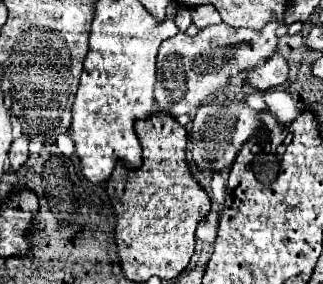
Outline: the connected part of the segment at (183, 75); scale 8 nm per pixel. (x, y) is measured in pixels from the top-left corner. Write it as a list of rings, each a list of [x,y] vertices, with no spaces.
[[[272,21],[262,31],[258,29],[234,29],[226,23],[208,25],[194,37],[178,33],[162,41],[158,51],[158,81],[156,81],[156,111],[174,119],[182,115],[194,115],[196,109],[214,99],[228,83],[228,77],[236,71],[252,69],[268,59],[278,45],[278,21]]]

